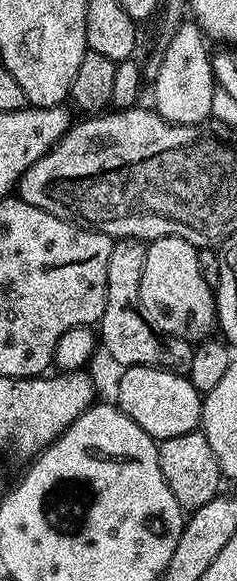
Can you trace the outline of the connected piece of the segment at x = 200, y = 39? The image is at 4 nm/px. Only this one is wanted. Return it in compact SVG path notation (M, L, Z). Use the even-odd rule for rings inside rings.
M186 20L171 36L171 44L161 51L163 64L159 64L159 76L152 79L155 109L161 117L180 126L200 126L211 115L211 100L215 89L213 59L208 50L204 32L196 22Z

